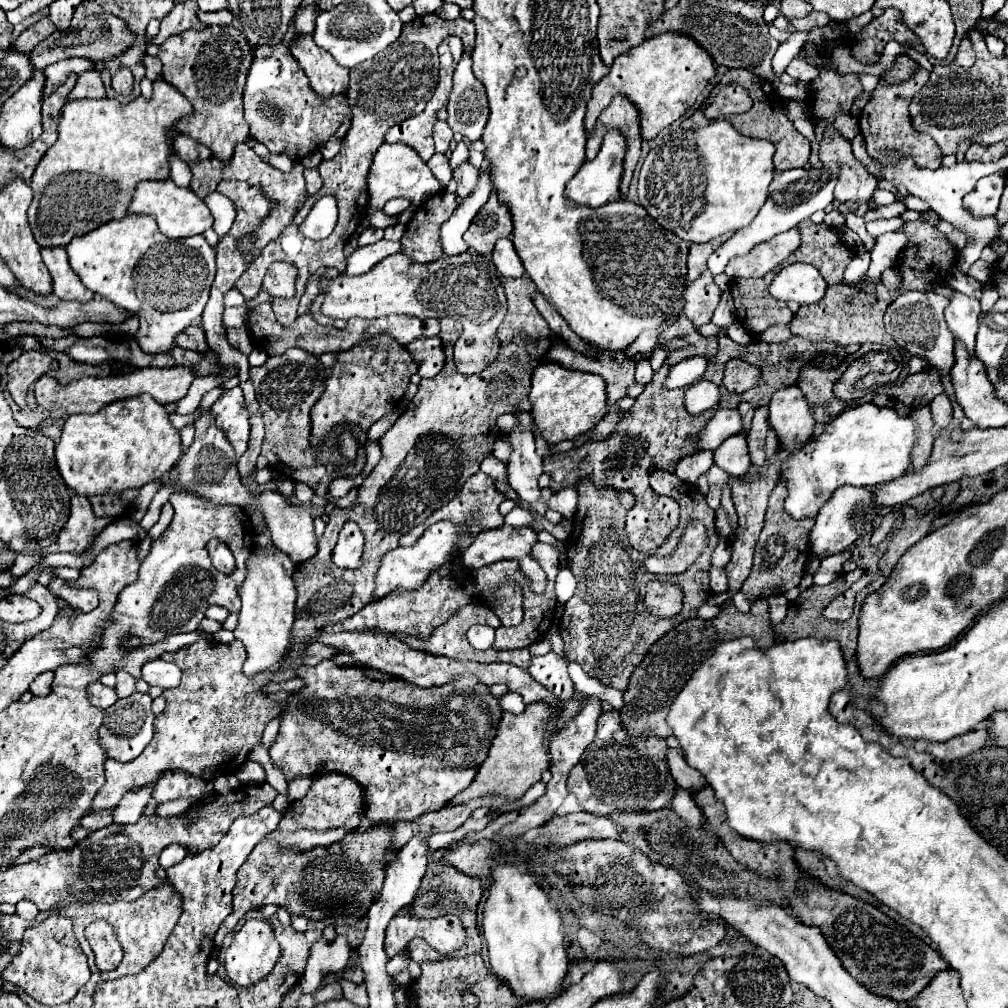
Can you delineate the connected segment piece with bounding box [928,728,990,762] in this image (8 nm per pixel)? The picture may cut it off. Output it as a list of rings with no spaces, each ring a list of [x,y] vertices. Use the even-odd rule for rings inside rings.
[[[986,728],[982,730],[974,730],[974,732],[968,732],[964,736],[958,736],[958,738],[952,738],[948,742],[930,742],[928,744],[928,752],[940,760],[940,762],[948,762],[948,760],[956,760],[956,758],[962,758],[970,752],[974,752],[976,748],[982,748],[986,746],[986,742],[990,740],[990,734]]]

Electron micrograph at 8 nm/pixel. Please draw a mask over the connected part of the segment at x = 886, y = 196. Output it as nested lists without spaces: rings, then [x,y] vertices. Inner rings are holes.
[[[876,188],[871,196],[871,201],[874,201],[878,205],[888,205],[896,202],[896,197],[890,191]]]

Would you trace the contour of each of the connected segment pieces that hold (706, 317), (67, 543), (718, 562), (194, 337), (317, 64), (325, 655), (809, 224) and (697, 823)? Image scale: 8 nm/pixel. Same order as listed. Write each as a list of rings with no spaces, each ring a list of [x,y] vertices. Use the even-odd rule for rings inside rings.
[[[706,270],[702,272],[694,282],[686,288],[686,304],[684,304],[684,316],[690,318],[696,326],[708,324],[712,320],[712,314],[720,302],[722,290],[716,286],[712,274]]]
[[[72,496],[70,504],[70,518],[64,524],[62,532],[58,534],[58,540],[44,548],[44,554],[48,552],[72,552],[82,554],[84,548],[88,548],[94,538],[110,524],[108,518],[98,518],[92,512],[92,506],[86,496]]]
[[[719,538],[719,543],[716,549],[714,550],[712,557],[711,557],[711,565],[723,568],[729,563],[731,559],[731,549],[727,549],[729,543],[726,542],[728,539],[726,538]]]
[[[188,326],[188,328],[184,328],[184,332],[180,332],[176,336],[176,344],[180,348],[188,348],[188,350],[196,350],[196,352],[206,352],[208,350],[202,326]]]
[[[302,36],[290,46],[292,56],[306,72],[310,86],[324,98],[344,94],[348,90],[348,68],[340,68],[328,52],[318,48],[312,36]]]
[[[312,642],[312,644],[308,644],[308,648],[306,648],[304,654],[302,654],[302,664],[306,664],[306,666],[316,666],[316,664],[320,664],[322,660],[332,658],[334,652],[338,652],[338,650],[336,650],[336,648],[330,648],[330,646],[324,646],[324,644],[320,644],[320,642]]]
[[[802,220],[800,232],[802,232],[800,248],[792,252],[792,256],[788,256],[782,262],[782,266],[788,266],[792,262],[812,264],[820,270],[828,286],[838,284],[844,276],[846,266],[854,256],[852,250],[826,224],[814,224],[812,220]]]
[[[678,788],[676,796],[672,798],[672,810],[690,826],[690,828],[702,828],[704,826],[704,814],[702,808],[692,800],[692,794]]]

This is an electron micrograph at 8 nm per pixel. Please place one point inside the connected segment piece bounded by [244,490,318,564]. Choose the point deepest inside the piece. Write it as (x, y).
(292, 531)

